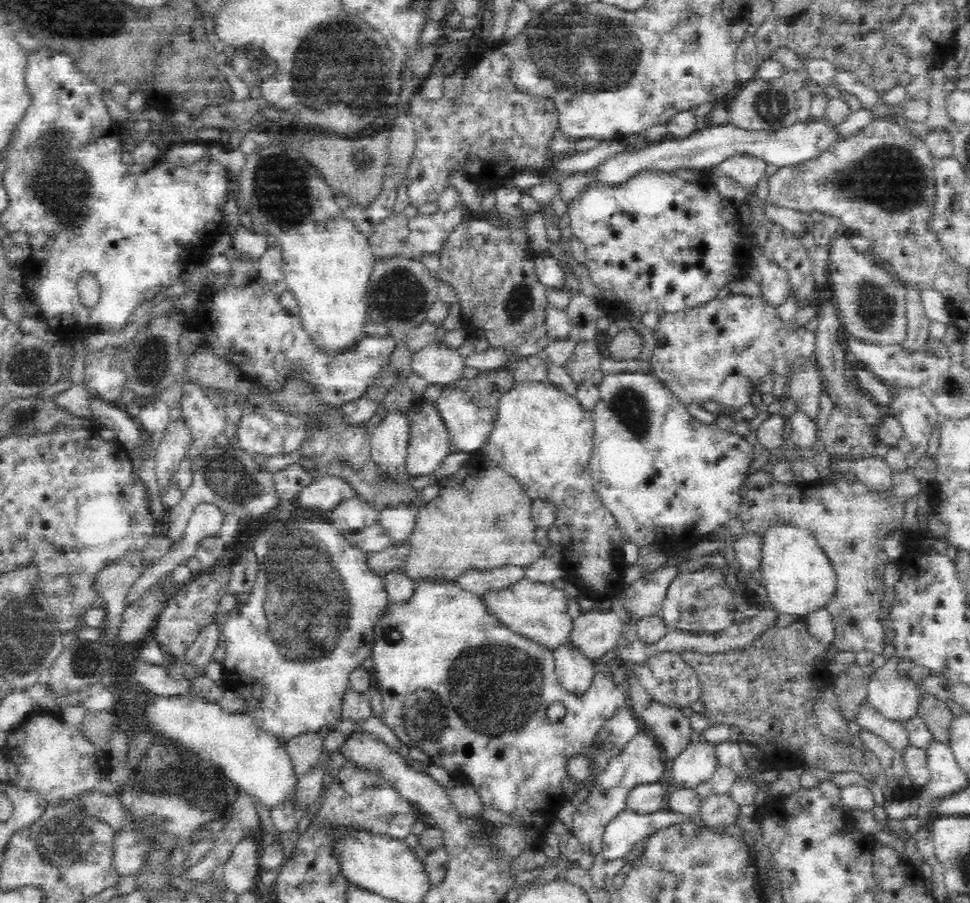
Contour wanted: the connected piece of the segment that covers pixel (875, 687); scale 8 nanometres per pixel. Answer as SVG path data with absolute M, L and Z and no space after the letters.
M896 658L874 668L866 680L866 701L890 720L904 720L916 712L921 689L896 670Z

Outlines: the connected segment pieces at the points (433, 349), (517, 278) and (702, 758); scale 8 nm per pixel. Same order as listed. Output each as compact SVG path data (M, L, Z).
M438 343L424 346L410 358L410 368L429 384L447 385L454 382L464 374L466 367L466 357Z
M474 219L462 221L446 238L442 238L435 255L440 258L438 279L454 291L455 302L460 305L460 314L468 328L482 330L488 348L498 348L498 352L508 352L510 356L532 356L538 353L549 340L543 325L544 302L546 302L545 284L535 274L534 250L529 246L525 231L502 231L488 221Z
M689 739L686 742L686 746L684 746L683 750L680 750L676 756L673 757L672 765L672 774L674 774L674 778L679 786L688 786L692 787L694 784L698 784L698 782L702 782L702 780L706 780L712 772L714 772L714 768L717 766L717 759L715 756L715 744L706 739Z

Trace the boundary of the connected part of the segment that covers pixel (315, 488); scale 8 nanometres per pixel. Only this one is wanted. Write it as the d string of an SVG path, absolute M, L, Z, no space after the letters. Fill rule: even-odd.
M324 474L320 478L313 479L309 486L306 486L299 493L299 503L302 509L322 511L325 513L331 507L341 503L342 500L348 500L357 497L356 489L347 479L338 475Z

